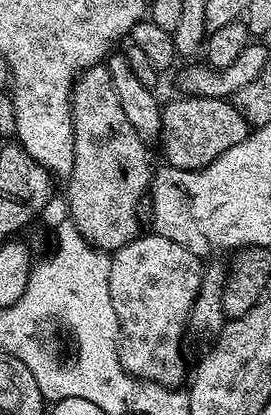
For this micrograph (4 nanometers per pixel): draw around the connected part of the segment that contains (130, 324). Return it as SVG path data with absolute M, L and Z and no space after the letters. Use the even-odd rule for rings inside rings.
M141 233L126 245L111 252L108 265L110 301L120 326L120 360L124 371L139 379L148 379L169 389L181 386L184 379L184 351L180 342L184 339L184 327L189 326L192 305L200 292L202 278L201 256L190 253L178 241L170 241L155 233Z

